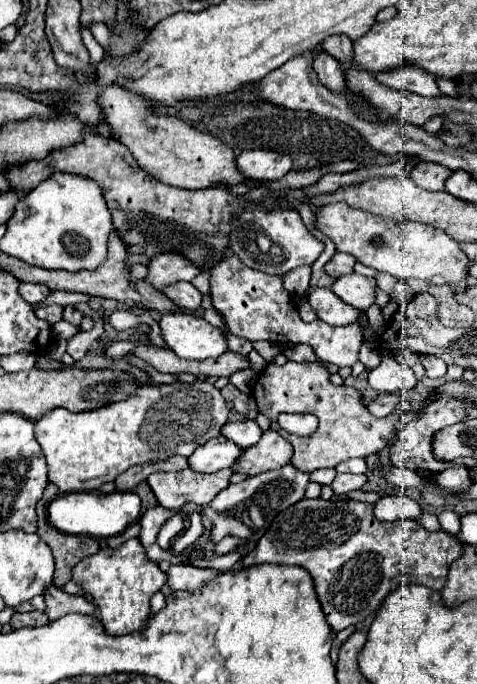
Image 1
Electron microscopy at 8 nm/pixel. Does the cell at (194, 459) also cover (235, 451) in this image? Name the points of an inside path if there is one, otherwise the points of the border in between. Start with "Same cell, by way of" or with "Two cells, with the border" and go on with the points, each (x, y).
Same cell, by way of (209, 454)

